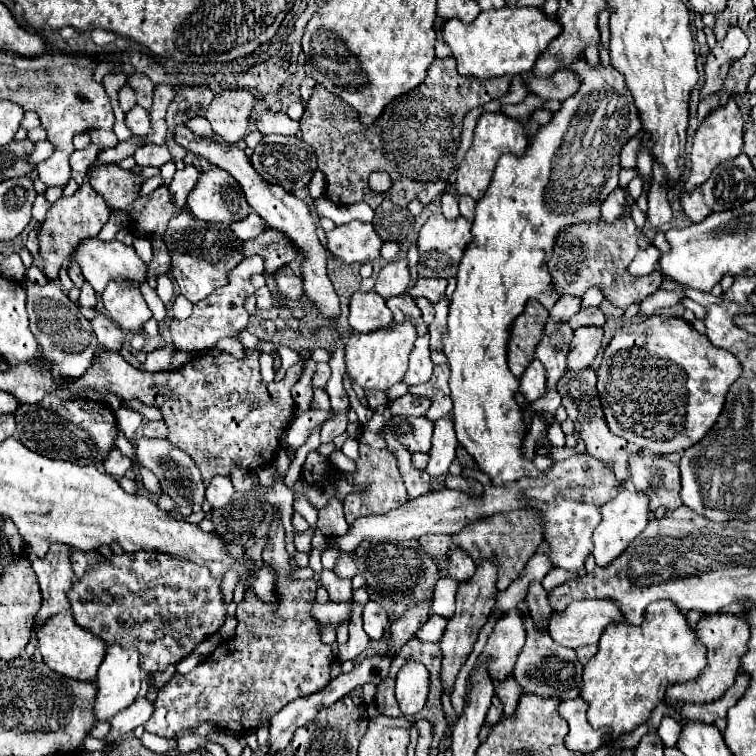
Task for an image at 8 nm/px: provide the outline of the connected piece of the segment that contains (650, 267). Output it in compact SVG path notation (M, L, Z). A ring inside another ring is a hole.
M652 245L650 249L644 249L636 255L634 263L628 267L628 273L632 277L642 277L642 275L650 275L654 271L654 263L658 261L660 257L660 251Z

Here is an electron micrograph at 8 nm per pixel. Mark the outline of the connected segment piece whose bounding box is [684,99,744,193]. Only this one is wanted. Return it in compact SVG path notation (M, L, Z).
M730 99L724 107L718 107L716 111L712 111L702 125L698 127L694 139L692 139L692 151L690 151L690 175L688 181L684 185L684 193L692 193L696 187L700 187L710 173L726 159L734 159L740 151L742 151L742 133L744 133L744 119L742 113L736 105L734 99Z

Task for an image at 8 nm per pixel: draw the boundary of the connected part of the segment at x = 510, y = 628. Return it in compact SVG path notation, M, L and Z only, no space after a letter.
M518 609L500 617L492 629L480 659L488 661L488 671L496 679L504 679L512 673L514 661L524 645L524 615Z

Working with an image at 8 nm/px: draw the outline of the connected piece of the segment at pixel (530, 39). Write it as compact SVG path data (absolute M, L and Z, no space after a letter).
M504 7L496 11L482 11L472 23L450 19L442 27L442 37L458 61L458 73L466 77L502 77L526 73L546 45L558 37L562 25L548 17L538 7Z

